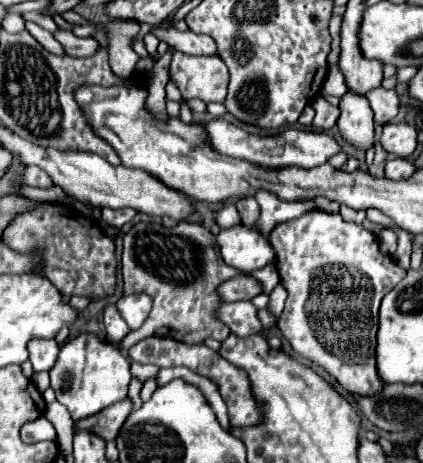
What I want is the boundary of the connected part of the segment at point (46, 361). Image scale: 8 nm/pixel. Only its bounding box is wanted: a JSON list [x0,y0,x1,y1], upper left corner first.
[28,340,60,372]

